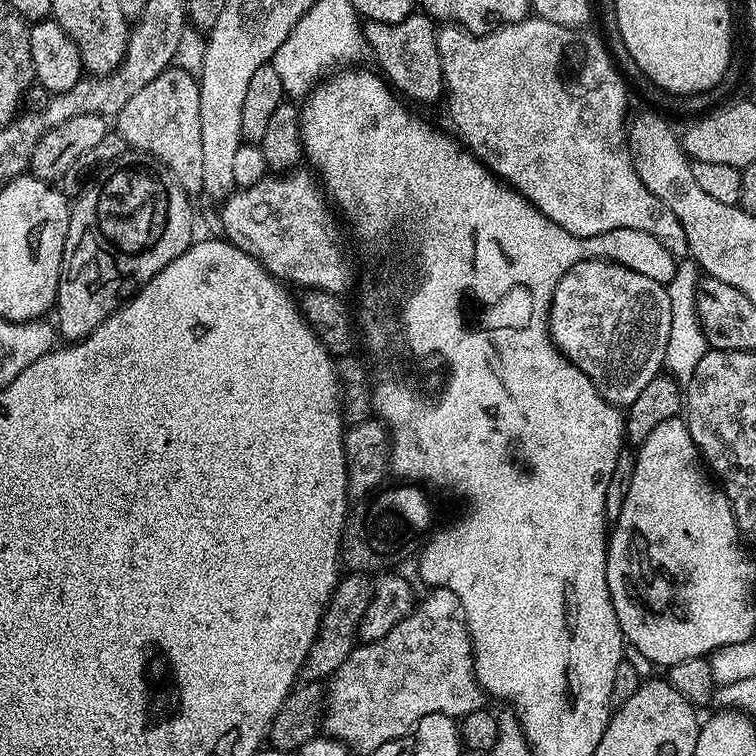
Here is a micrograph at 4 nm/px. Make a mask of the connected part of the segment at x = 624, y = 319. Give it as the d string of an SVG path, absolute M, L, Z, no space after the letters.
M583 260L560 276L548 311L548 333L556 349L590 378L590 382L606 398L606 402L627 406L642 394L642 389L661 375L670 336L670 298L665 285L630 270L614 260Z

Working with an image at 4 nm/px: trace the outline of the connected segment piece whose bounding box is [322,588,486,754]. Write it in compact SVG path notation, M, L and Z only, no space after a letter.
M432 588L424 601L413 607L412 613L402 618L378 642L360 644L338 666L338 670L327 681L324 693L322 728L335 740L340 740L353 753L370 754L386 742L394 742L408 735L426 714L446 714L462 718L474 710L485 707L486 693L476 681L472 639L468 637L467 623L462 619L458 594L454 590Z

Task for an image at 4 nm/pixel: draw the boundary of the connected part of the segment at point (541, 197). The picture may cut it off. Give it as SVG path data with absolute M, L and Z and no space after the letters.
M539 18L520 20L516 24L504 24L501 28L494 29L493 32L483 34L465 32L459 26L441 27L436 33L438 54L442 58L448 112L452 115L457 130L460 131L459 139L499 179L511 185L525 200L529 200L553 226L575 236L601 236L610 230L622 230L623 228L646 230L646 234L654 234L654 238L658 238L658 242L662 242L662 246L666 246L666 250L670 250L670 254L674 254L677 258L687 257L688 242L686 234L682 230L682 222L678 222L678 218L674 214L674 210L670 210L670 206L666 206L654 194L650 194L650 190L646 188L638 174L636 163L632 161L632 152L628 149L628 129L626 127L626 121L630 116L630 111L628 112L629 85L603 39L599 35L587 36L586 33L587 31L584 30L563 28L554 22L546 22Z

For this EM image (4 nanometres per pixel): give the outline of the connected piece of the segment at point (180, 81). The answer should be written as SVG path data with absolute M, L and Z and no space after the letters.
M170 66L154 82L149 82L122 106L122 110L114 118L115 131L120 133L129 149L144 152L171 170L174 178L189 194L199 193L202 189L202 122L198 118L200 105L200 81L193 73L184 71L179 66Z

